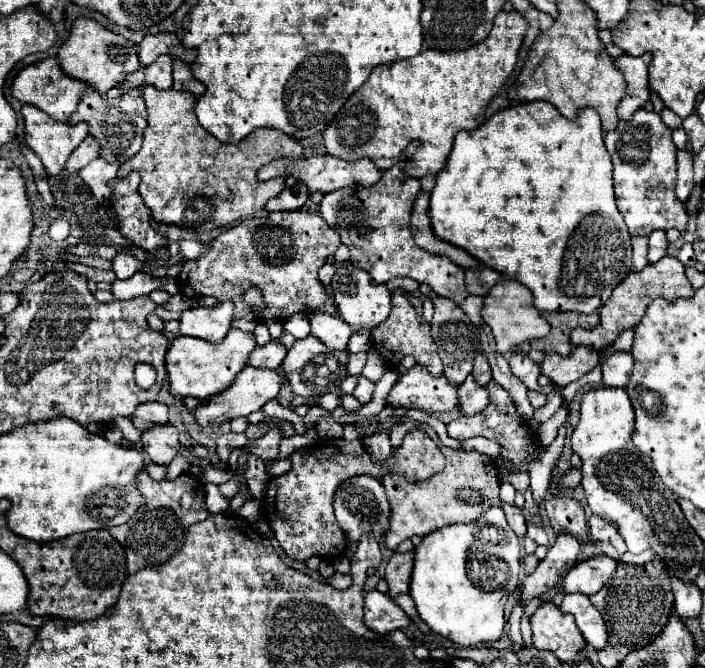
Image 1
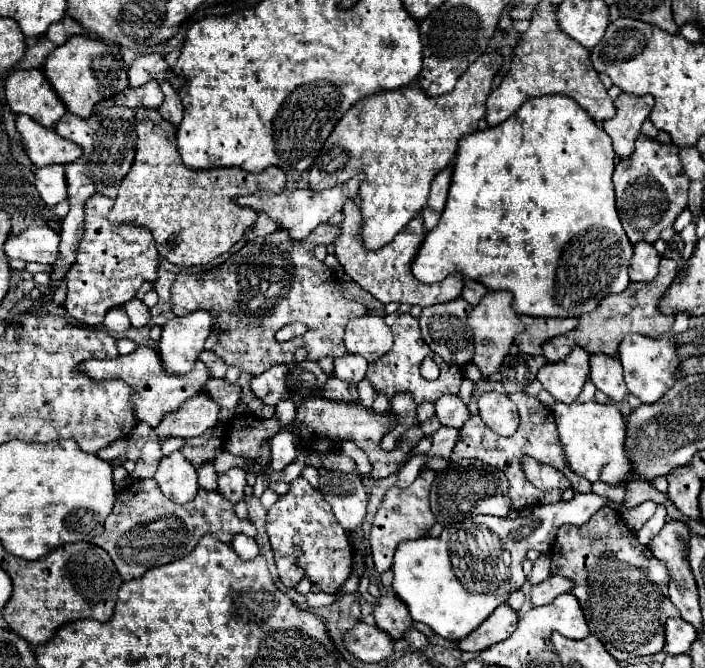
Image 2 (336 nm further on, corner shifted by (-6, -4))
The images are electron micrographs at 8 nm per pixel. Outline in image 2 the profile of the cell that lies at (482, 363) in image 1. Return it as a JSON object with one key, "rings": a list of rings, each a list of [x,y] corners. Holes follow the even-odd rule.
{"rings":[[[443,395],[435,401],[435,417],[441,425],[459,429],[467,421],[467,405],[457,395]]]}

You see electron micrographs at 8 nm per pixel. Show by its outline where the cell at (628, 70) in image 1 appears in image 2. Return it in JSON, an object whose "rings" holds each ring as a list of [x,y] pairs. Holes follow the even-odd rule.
{"rings":[[[621,93],[615,99],[615,117],[603,121],[605,133],[613,139],[613,149],[619,159],[631,157],[635,151],[635,139],[641,133],[641,123],[649,117],[653,109],[653,97],[631,97],[627,93]]]}

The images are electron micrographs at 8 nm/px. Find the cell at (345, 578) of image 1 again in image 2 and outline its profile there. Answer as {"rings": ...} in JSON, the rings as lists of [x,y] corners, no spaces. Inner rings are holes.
{"rings":[[[395,595],[379,597],[373,617],[377,627],[385,631],[393,641],[401,639],[401,635],[411,627],[411,621],[413,621],[407,607]]]}

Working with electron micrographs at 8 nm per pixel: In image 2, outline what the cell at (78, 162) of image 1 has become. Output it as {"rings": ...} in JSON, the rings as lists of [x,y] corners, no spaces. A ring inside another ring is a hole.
{"rings":[[[47,165],[35,171],[35,187],[47,205],[67,199],[67,181],[63,165]]]}

